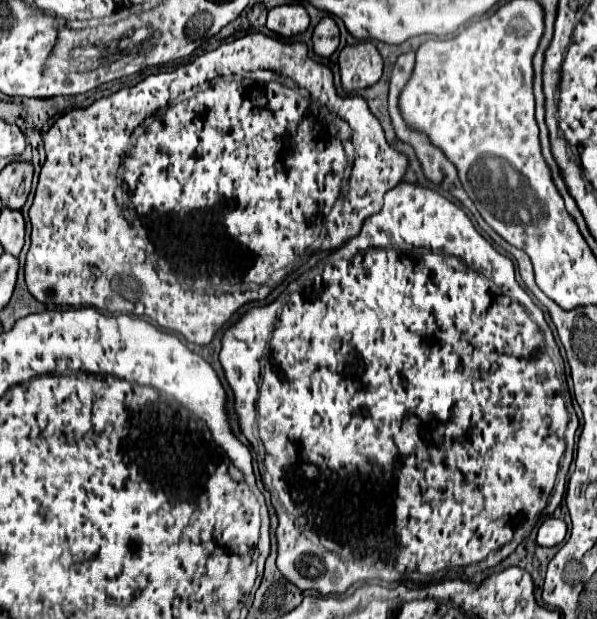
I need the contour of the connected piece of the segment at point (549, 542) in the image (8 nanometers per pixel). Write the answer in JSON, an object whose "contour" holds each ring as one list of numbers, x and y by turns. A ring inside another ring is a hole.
{"contour":[[546,518,542,522,542,526,538,528,538,536,536,542,540,546,556,546,564,540,566,536,566,524,560,518]]}

